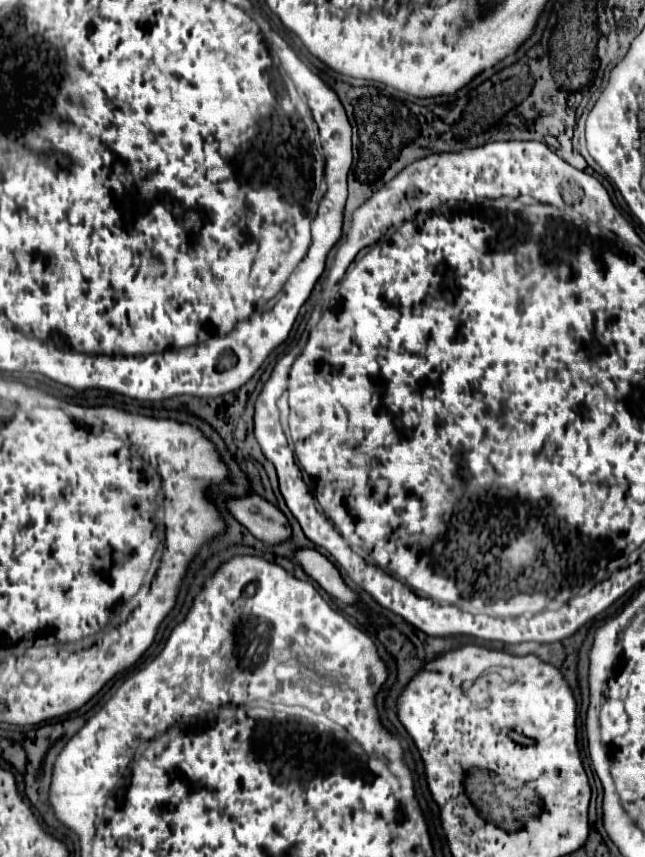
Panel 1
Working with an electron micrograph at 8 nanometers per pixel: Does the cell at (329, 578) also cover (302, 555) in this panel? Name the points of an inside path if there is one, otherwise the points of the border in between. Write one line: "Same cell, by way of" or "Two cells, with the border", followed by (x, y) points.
Same cell, by way of (317, 565)

